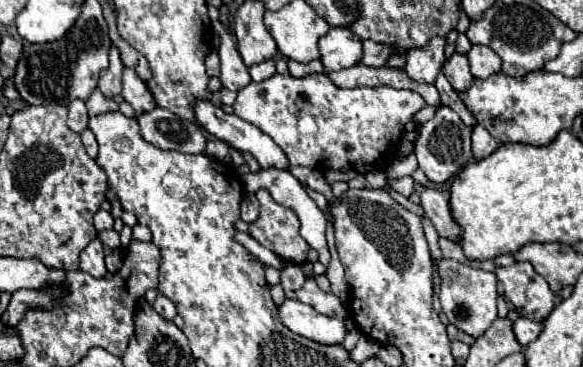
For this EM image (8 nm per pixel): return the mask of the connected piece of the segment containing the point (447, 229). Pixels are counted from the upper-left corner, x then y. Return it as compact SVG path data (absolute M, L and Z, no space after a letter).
M425 186L421 190L421 208L425 210L425 214L431 218L431 222L435 224L439 236L443 238L455 238L459 234L459 228L457 224L453 222L451 218L451 212L449 212L449 200L445 194L441 194L439 190L435 188L429 188Z

